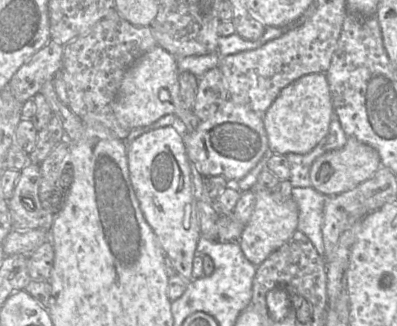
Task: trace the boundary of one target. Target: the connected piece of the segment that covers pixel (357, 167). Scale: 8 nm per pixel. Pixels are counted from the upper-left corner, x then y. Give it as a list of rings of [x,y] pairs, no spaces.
[[[348,137],[342,148],[326,152],[315,159],[309,171],[311,186],[324,196],[337,195],[371,178],[380,167],[380,156],[373,147]]]

